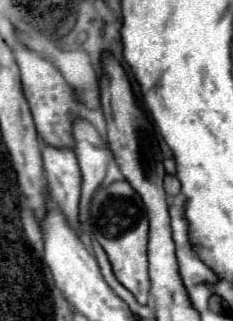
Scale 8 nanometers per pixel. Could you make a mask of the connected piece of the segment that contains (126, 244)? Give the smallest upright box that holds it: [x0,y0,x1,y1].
[89,179,149,305]

